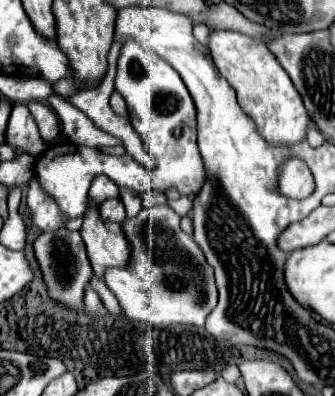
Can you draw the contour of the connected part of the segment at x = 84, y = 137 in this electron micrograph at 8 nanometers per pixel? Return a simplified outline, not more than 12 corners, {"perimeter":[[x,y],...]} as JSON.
{"perimeter":[[57,93],[47,97],[71,143],[100,149],[121,145]]}

